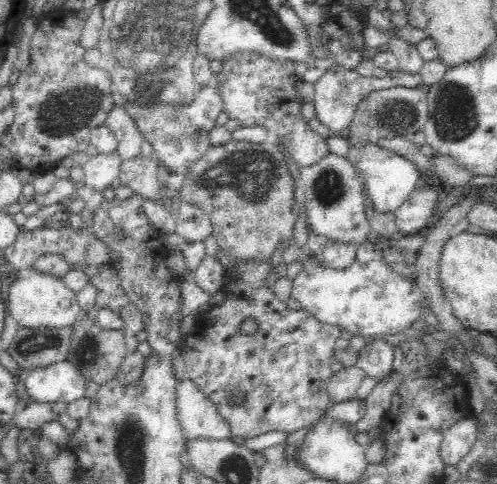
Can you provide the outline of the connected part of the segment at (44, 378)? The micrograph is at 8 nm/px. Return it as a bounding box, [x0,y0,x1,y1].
[22,360,86,403]

